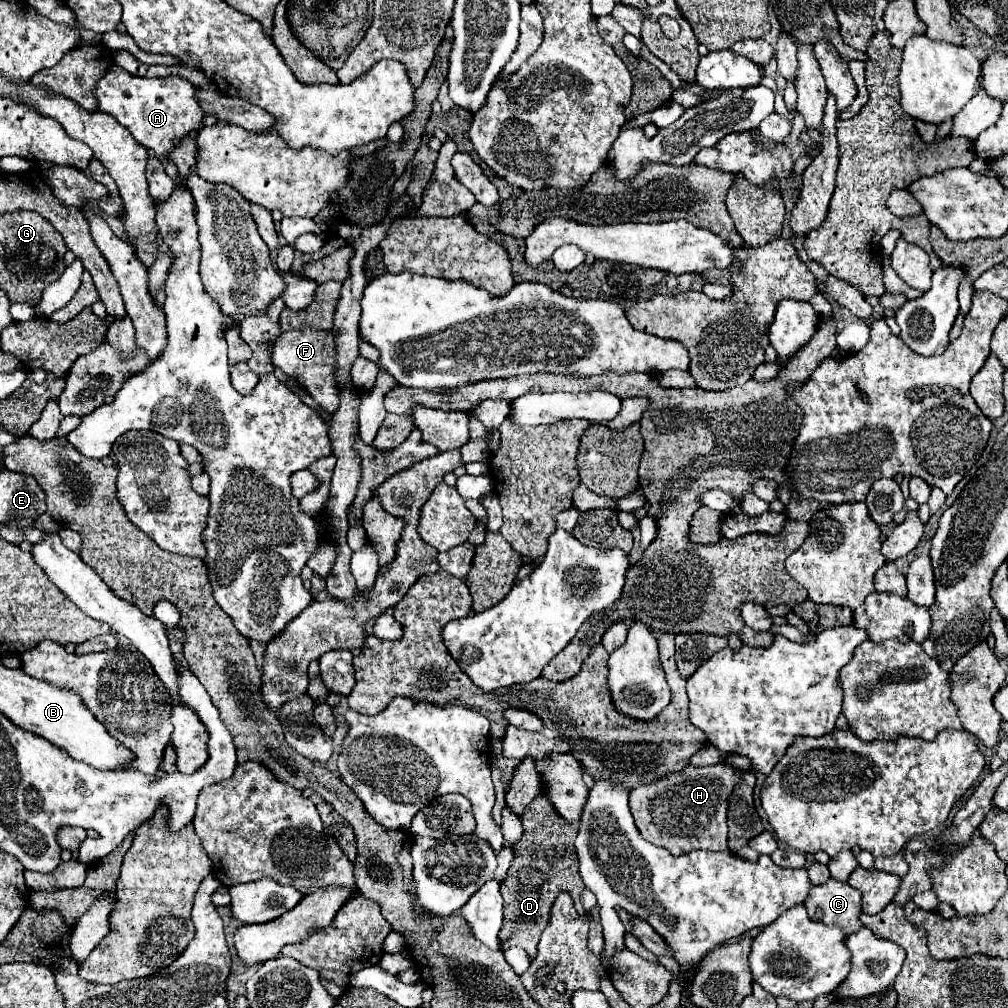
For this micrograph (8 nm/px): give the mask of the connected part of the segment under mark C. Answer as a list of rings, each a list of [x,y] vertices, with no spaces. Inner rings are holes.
[[[829,879],[827,883],[813,887],[805,907],[811,919],[841,927],[845,937],[863,927],[859,921],[861,895],[849,883]]]

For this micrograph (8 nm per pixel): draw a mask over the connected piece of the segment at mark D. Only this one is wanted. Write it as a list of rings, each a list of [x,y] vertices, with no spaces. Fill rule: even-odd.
[[[539,793],[531,801],[531,805],[521,813],[521,823],[525,831],[521,841],[515,845],[513,851],[515,857],[511,869],[507,871],[507,877],[501,883],[501,895],[505,901],[505,915],[503,915],[505,919],[499,931],[499,941],[501,949],[519,945],[533,959],[537,953],[539,937],[549,923],[551,903],[555,903],[555,895],[559,895],[559,891],[567,891],[575,901],[575,909],[579,911],[579,915],[583,915],[585,909],[581,903],[581,891],[585,887],[579,875],[579,861],[573,845],[579,823],[571,823],[561,815],[557,815],[555,805],[545,793]]]

